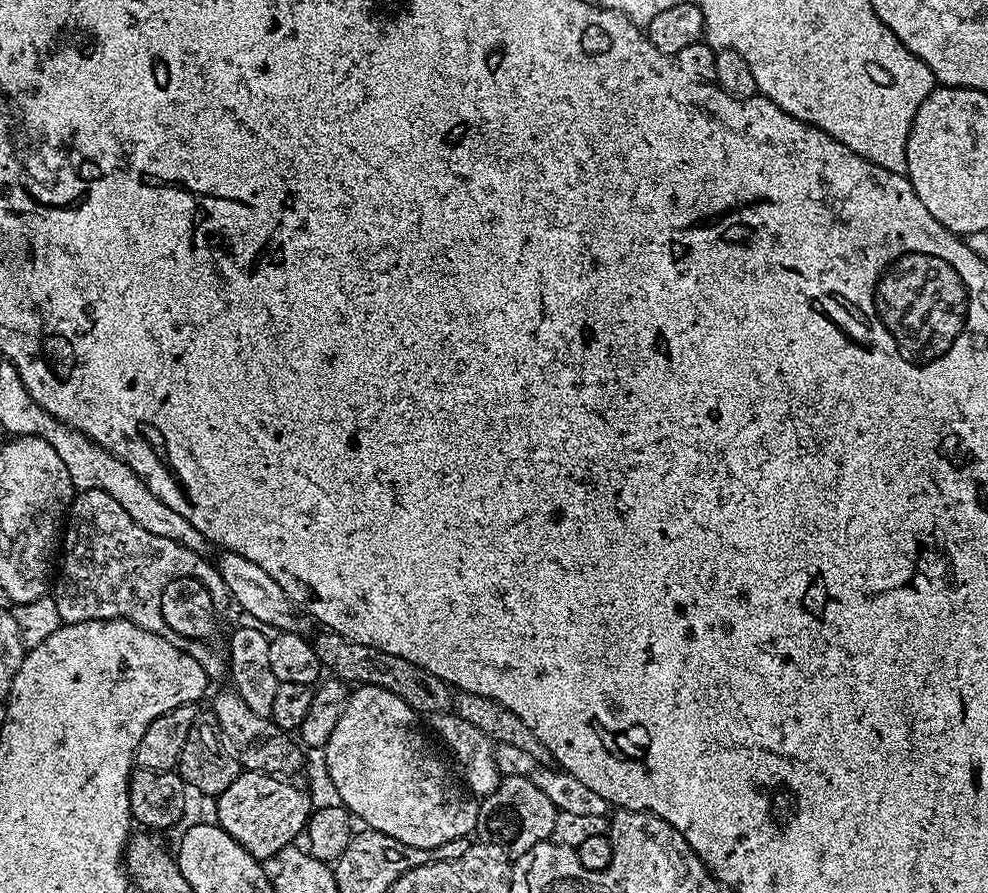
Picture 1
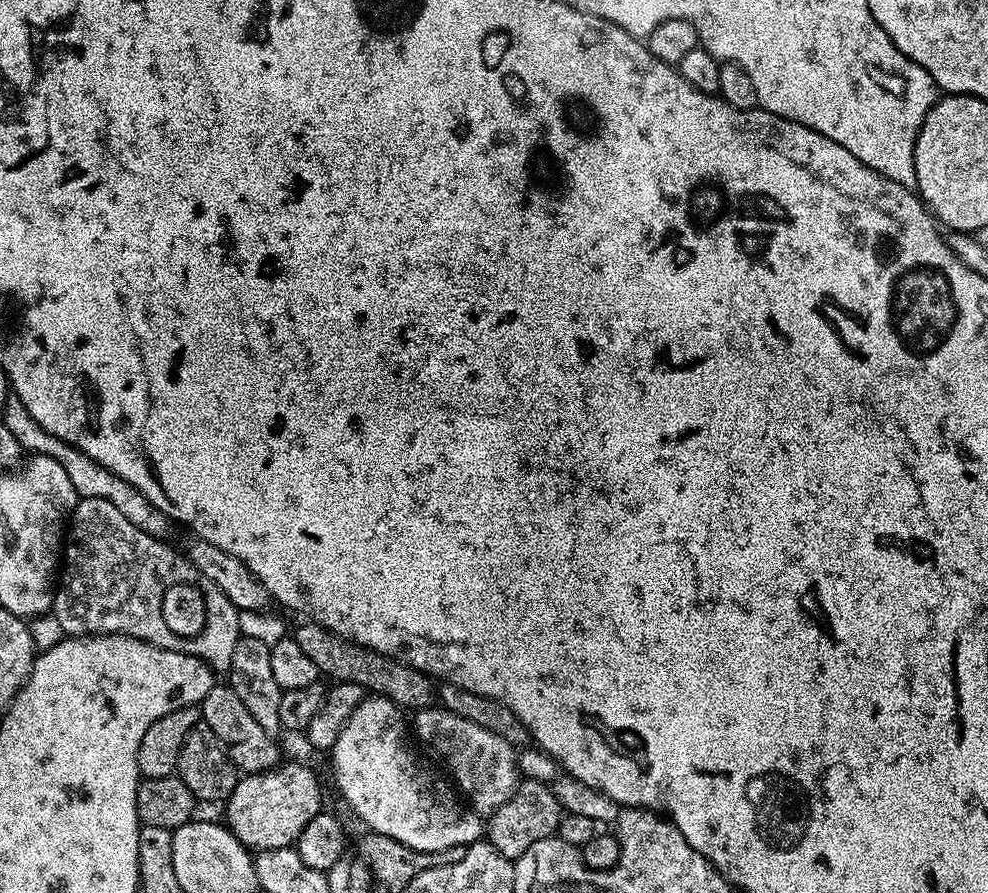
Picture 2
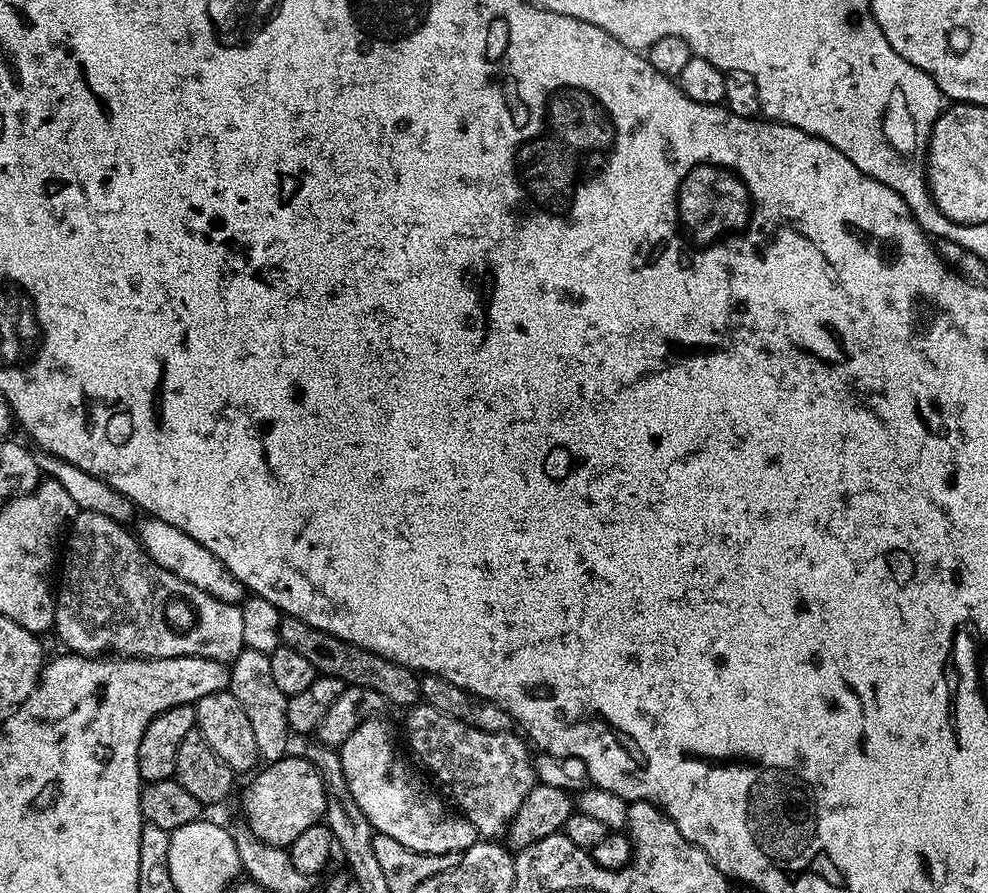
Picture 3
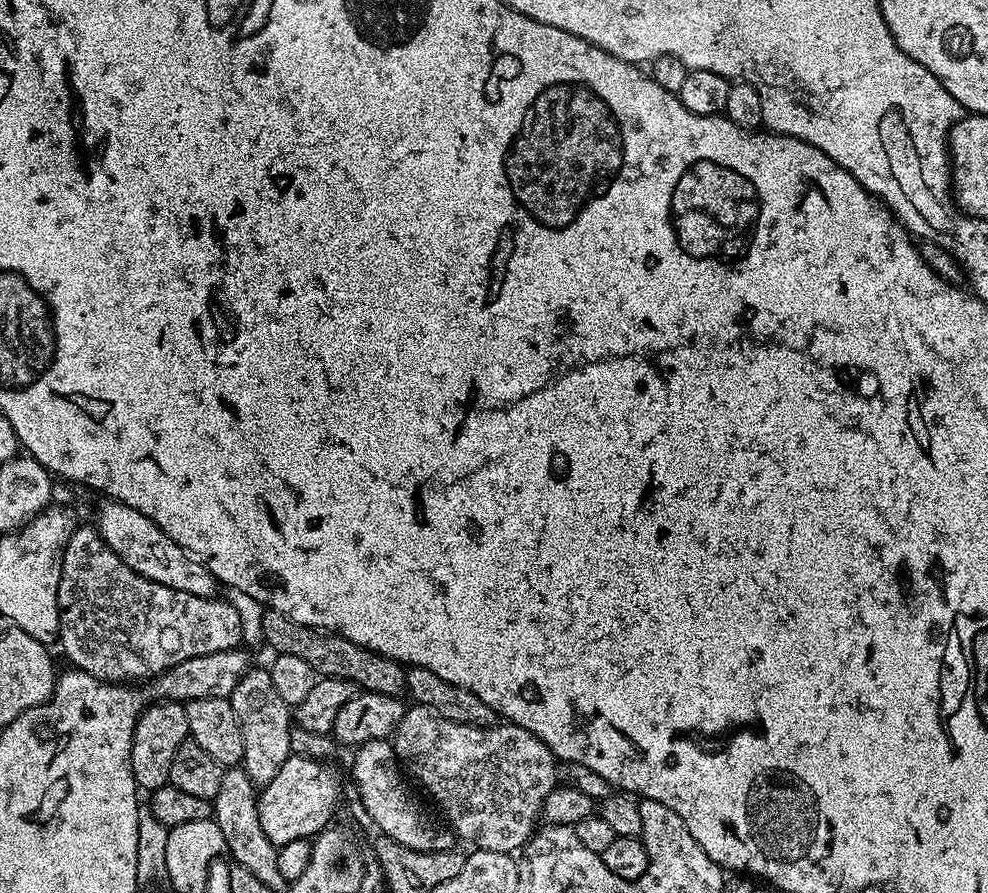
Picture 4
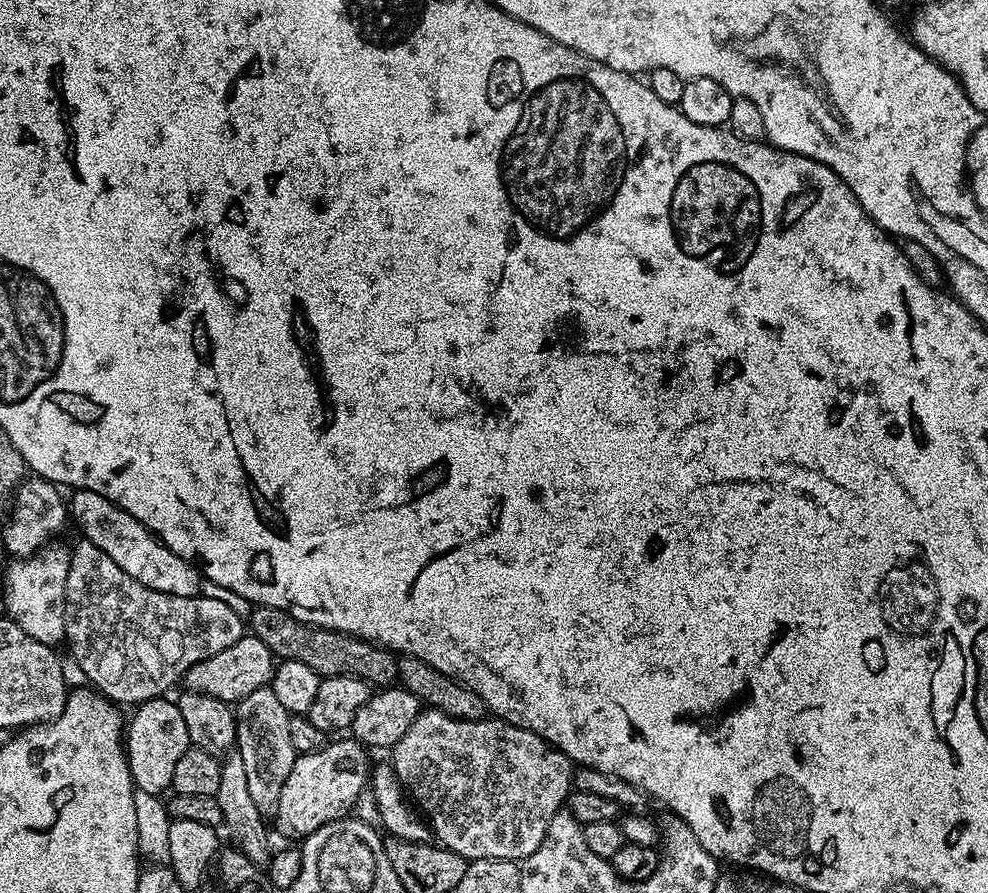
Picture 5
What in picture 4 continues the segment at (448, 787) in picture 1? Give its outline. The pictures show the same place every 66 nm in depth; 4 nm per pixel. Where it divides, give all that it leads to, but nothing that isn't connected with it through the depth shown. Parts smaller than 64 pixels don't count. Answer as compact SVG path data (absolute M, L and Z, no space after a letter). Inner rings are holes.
M370 740L359 745L355 752L356 757L352 760L352 780L360 791L361 806L368 811L369 818L380 827L379 831L416 851L449 851L453 847L453 833L443 827L424 828L420 821L420 808L416 805L415 798L408 793L409 781L402 771L400 761L396 759L396 750L391 743L388 740Z

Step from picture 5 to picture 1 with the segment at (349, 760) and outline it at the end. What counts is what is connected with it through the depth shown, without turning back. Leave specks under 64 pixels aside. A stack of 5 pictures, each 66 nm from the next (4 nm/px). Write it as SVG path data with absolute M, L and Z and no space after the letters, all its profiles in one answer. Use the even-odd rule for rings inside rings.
M244 770L220 796L215 797L215 823L242 850L246 850L258 861L269 860L278 850L289 847L296 835L303 833L308 826L308 817L314 811L314 803L292 782L263 770Z

